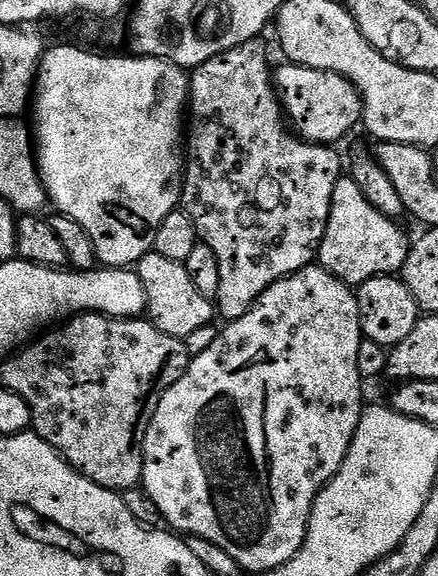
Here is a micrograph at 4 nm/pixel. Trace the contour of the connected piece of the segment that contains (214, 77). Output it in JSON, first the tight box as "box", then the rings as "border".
{"box":[180,40,344,322],"border":[[[255,40],[244,44],[243,46],[237,46],[232,48],[228,52],[224,52],[220,56],[216,56],[212,60],[208,60],[202,66],[193,67],[192,73],[189,75],[190,80],[190,100],[188,103],[188,137],[184,142],[184,177],[182,179],[182,197],[180,199],[181,209],[185,210],[187,216],[192,220],[192,224],[196,228],[201,245],[212,248],[212,252],[216,252],[216,264],[220,264],[220,292],[216,299],[216,310],[219,315],[223,314],[223,319],[226,322],[235,322],[240,316],[244,316],[250,311],[250,307],[253,306],[256,299],[265,292],[268,288],[272,288],[272,284],[276,284],[280,279],[287,278],[289,274],[295,274],[300,272],[304,267],[311,265],[318,257],[318,249],[320,244],[324,240],[326,235],[326,229],[330,223],[330,213],[332,212],[332,196],[336,192],[336,184],[342,177],[344,177],[344,158],[337,154],[335,147],[330,144],[319,144],[317,142],[308,142],[305,138],[299,136],[288,125],[288,119],[282,108],[282,100],[278,97],[278,91],[276,89],[276,78],[272,73],[272,66],[270,70],[270,62],[266,59],[266,50],[262,47],[261,41]]]}

